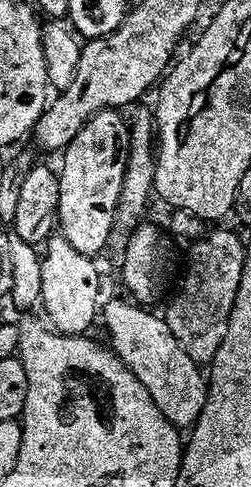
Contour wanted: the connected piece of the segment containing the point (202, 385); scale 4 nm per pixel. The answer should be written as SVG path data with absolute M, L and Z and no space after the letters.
M126 300L108 301L101 314L112 338L109 342L112 351L139 378L160 412L174 427L181 430L194 427L209 397L208 383L200 365L183 350L162 315L155 315L150 309Z

